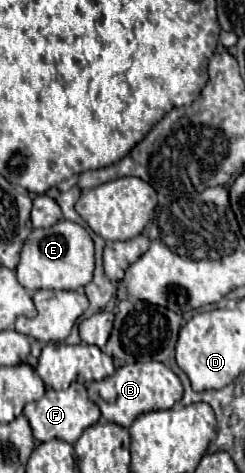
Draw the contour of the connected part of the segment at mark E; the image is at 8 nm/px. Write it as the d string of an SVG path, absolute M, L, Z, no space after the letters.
M60 219L46 229L34 229L24 243L16 275L20 285L34 293L38 289L68 289L76 291L92 281L95 268L95 247L84 227L78 223Z

